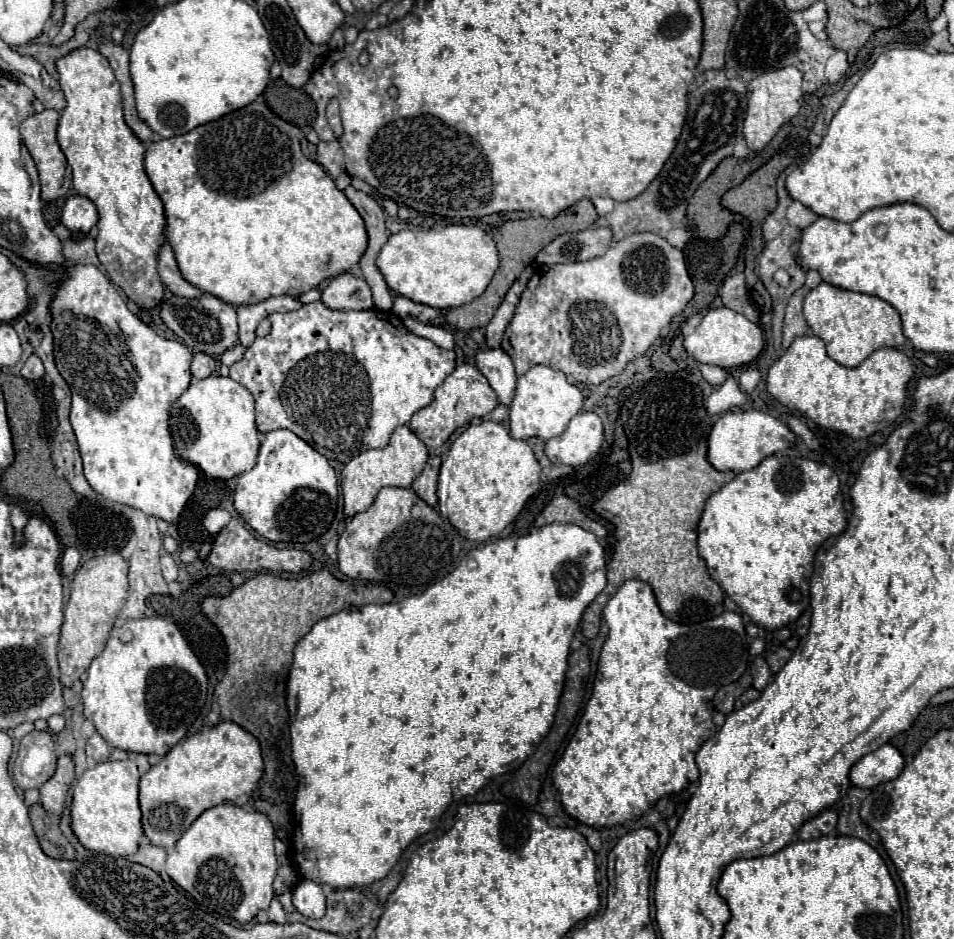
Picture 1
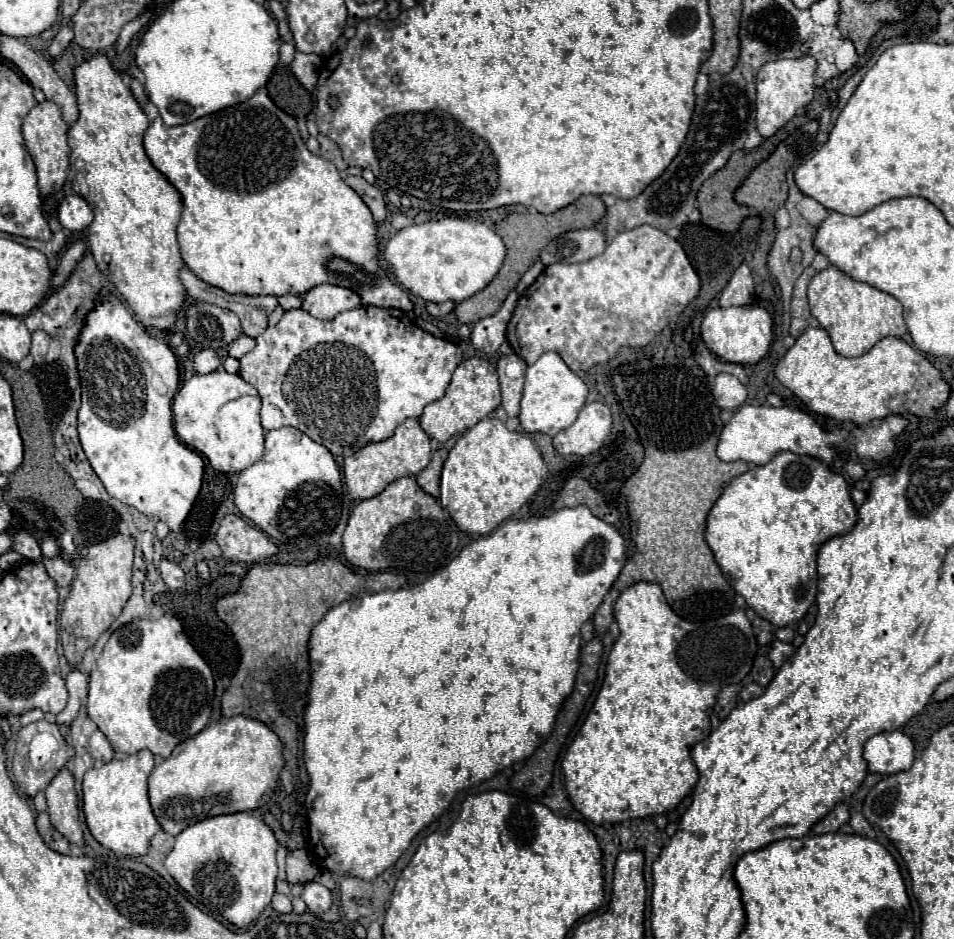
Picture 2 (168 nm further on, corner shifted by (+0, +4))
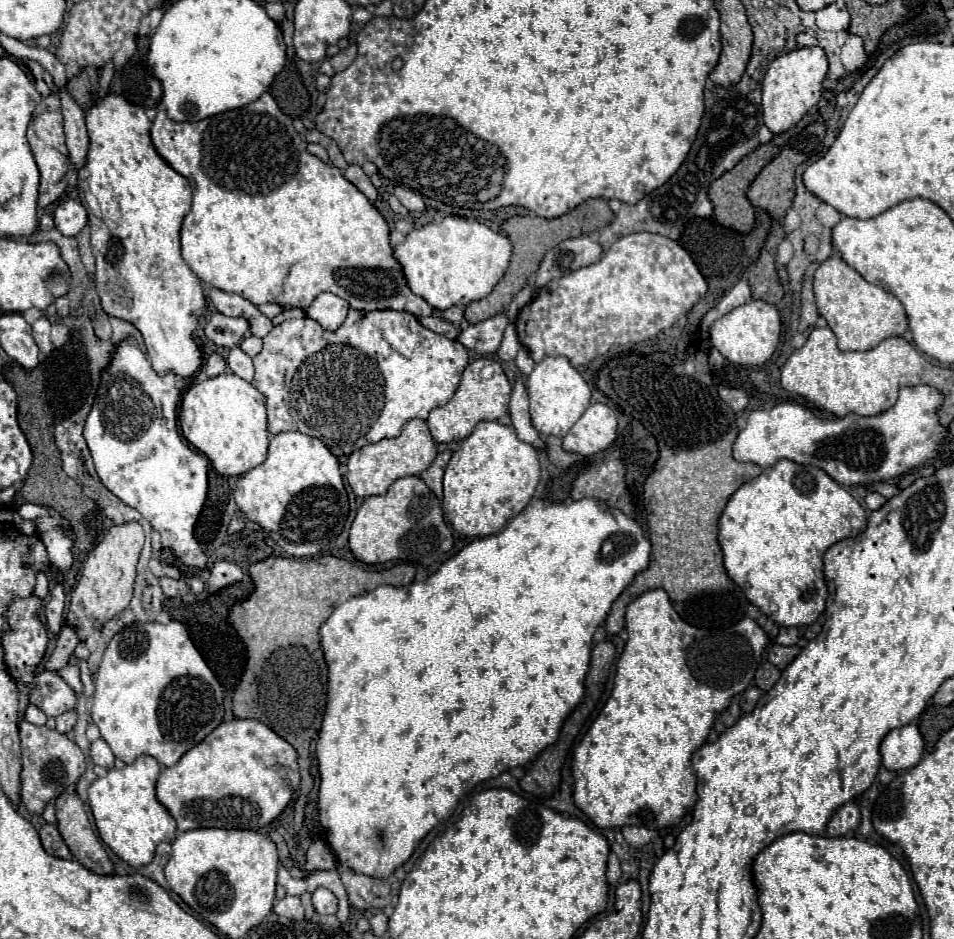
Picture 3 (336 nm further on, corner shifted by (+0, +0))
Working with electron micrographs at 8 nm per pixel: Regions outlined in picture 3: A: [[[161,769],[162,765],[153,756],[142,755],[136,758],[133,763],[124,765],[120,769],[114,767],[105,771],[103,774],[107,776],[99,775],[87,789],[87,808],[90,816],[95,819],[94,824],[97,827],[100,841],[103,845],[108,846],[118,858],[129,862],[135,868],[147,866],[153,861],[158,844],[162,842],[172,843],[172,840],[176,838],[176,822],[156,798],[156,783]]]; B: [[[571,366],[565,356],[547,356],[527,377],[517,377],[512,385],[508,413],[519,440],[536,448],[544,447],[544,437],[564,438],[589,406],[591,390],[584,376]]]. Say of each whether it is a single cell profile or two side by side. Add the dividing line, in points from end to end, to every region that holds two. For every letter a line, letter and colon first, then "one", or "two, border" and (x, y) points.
A: one
B: two, border (525, 378), (530, 422), (543, 437)

